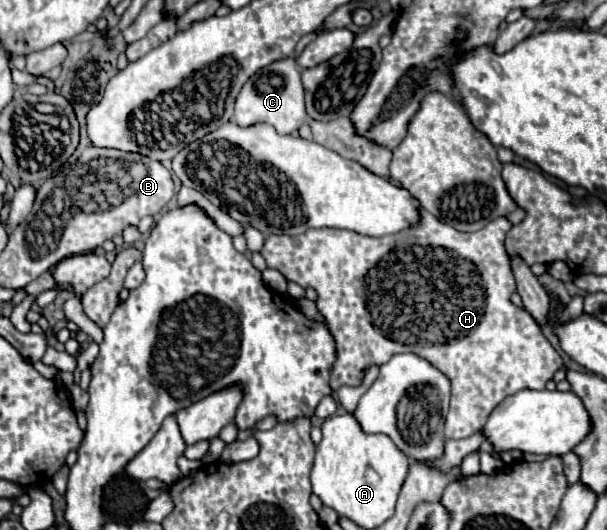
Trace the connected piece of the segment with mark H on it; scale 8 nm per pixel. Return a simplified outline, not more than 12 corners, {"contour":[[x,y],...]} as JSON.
{"contour":[[494,219],[268,235],[316,289],[332,391],[396,353],[452,381],[446,439],[564,365]]}

